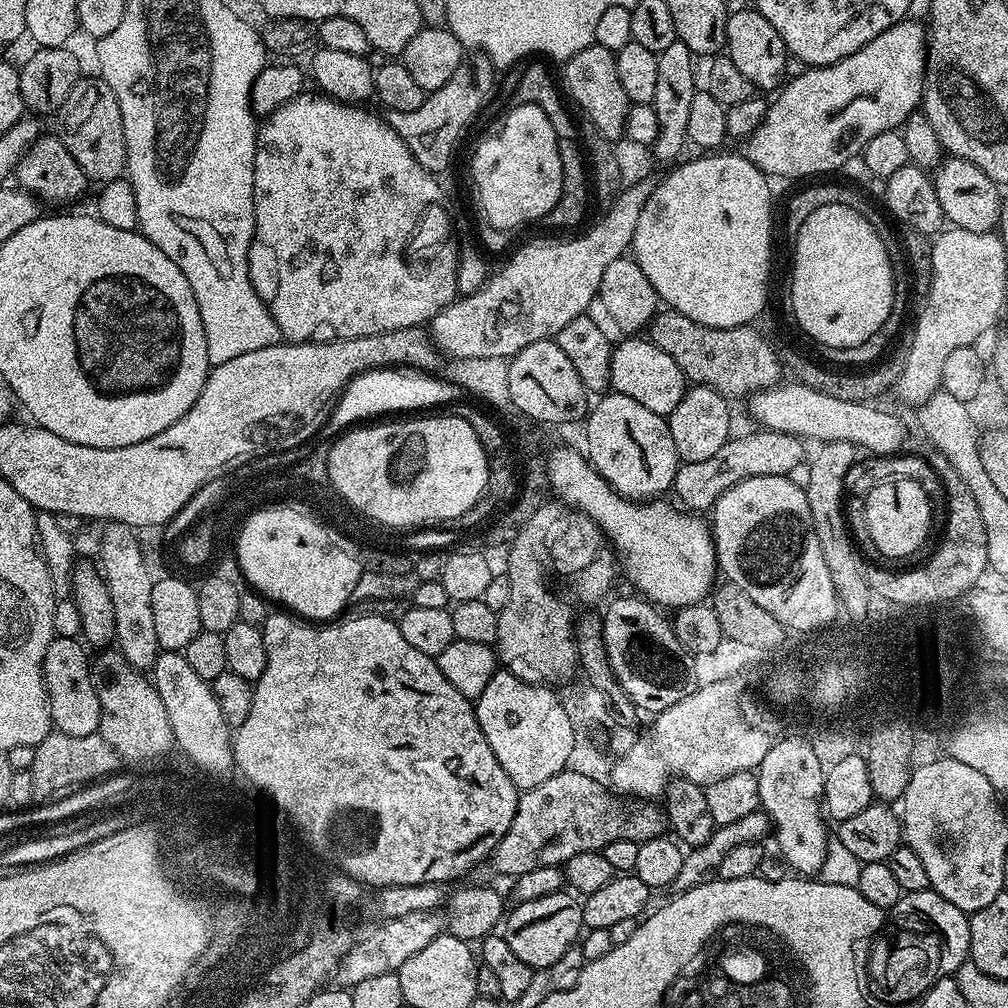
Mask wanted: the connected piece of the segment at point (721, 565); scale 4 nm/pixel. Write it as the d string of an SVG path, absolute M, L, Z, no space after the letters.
M759 476L746 478L726 494L716 499L716 507L711 509L710 527L712 540L716 543L716 562L723 579L741 588L762 610L774 614L786 630L816 634L827 629L827 624L837 623L834 587L830 582L829 567L819 545L811 520L807 494L800 484L796 485L788 476Z

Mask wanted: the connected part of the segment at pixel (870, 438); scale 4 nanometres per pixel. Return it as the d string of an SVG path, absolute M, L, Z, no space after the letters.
M778 383L773 388L756 392L747 401L749 414L760 423L757 425L761 429L785 432L810 442L848 442L854 444L857 449L865 448L873 457L891 456L903 449L900 448L904 444L903 422L898 417L875 408L875 403L832 398L806 384L791 383Z

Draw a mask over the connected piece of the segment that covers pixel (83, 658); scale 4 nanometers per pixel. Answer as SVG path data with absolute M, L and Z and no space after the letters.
M56 636L50 642L44 659L44 689L48 695L48 709L52 715L52 727L62 734L85 736L100 731L100 703L96 693L96 684L92 680L90 656L87 656L85 645L71 636Z

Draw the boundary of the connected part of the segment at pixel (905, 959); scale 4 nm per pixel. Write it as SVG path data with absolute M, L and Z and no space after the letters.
M891 911L887 913L882 931L866 952L866 988L877 1001L885 1000L888 1004L904 1004L907 1000L915 1002L938 981L955 975L952 968L948 968L948 975L944 968L940 968L940 944L932 940L932 932L904 928L904 924L900 924L900 916Z

